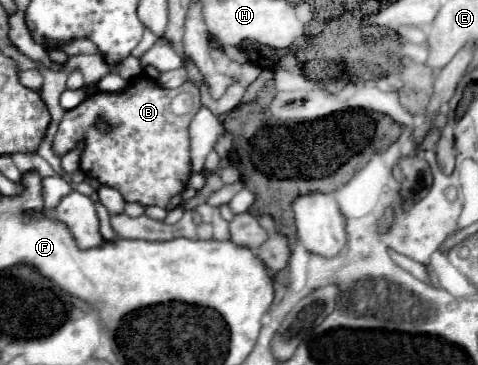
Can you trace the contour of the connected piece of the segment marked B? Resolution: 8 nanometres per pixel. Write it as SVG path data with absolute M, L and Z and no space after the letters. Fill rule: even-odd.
M143 74L143 78L129 82L123 92L95 92L75 110L65 112L53 140L53 152L63 156L83 140L81 170L87 176L117 188L127 202L167 208L171 198L181 194L191 178L189 122L199 108L199 88L193 82L169 90ZM183 92L191 96L191 106L187 112L175 114L173 100ZM99 118L109 124L107 132L97 130Z

